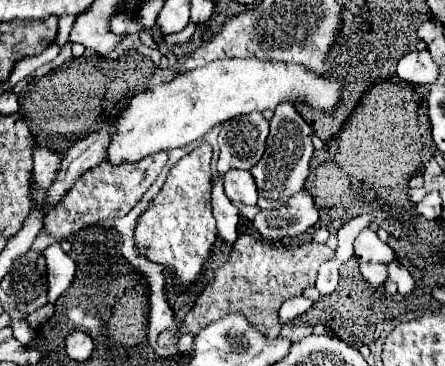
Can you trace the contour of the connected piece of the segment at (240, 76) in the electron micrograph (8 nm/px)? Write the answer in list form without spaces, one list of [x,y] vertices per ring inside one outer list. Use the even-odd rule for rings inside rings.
[[[220,59],[174,77],[168,83],[156,85],[152,91],[138,93],[126,109],[116,115],[116,125],[108,127],[110,145],[106,161],[110,165],[136,163],[158,151],[182,147],[206,135],[214,125],[220,125],[238,115],[252,111],[276,109],[280,101],[304,101],[312,109],[334,109],[340,99],[342,81],[318,77],[300,65],[262,61],[262,59]]]

